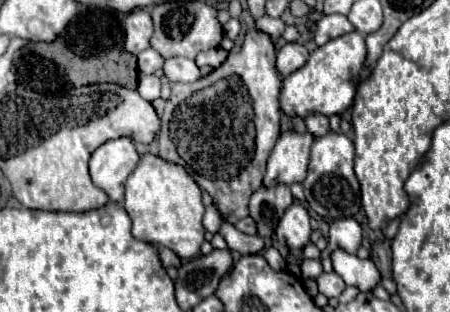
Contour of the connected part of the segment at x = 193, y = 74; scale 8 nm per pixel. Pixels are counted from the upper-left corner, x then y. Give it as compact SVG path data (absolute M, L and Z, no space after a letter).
M173 58L173 60L165 60L165 66L163 66L163 72L165 76L169 78L169 82L197 82L201 78L201 72L195 64L195 60L189 60L189 58Z

